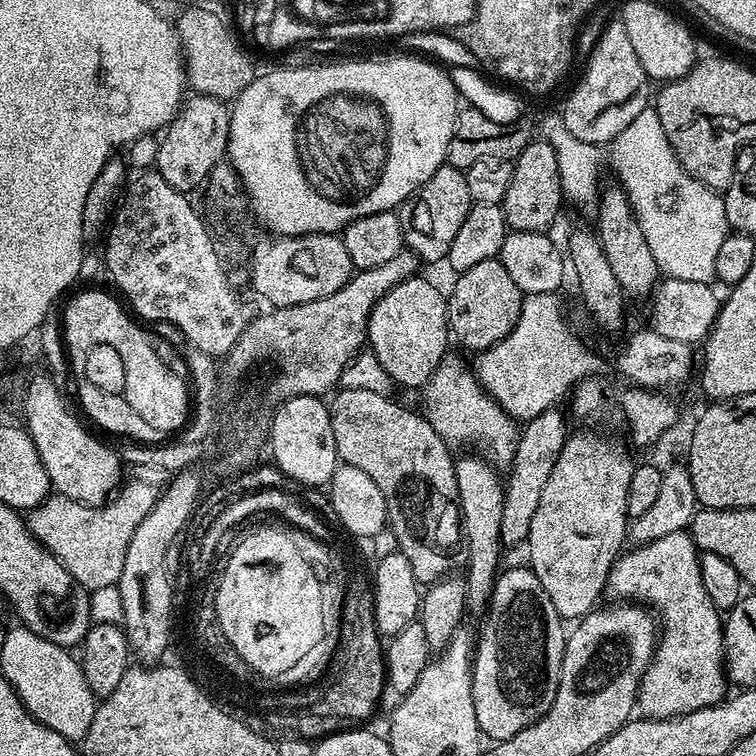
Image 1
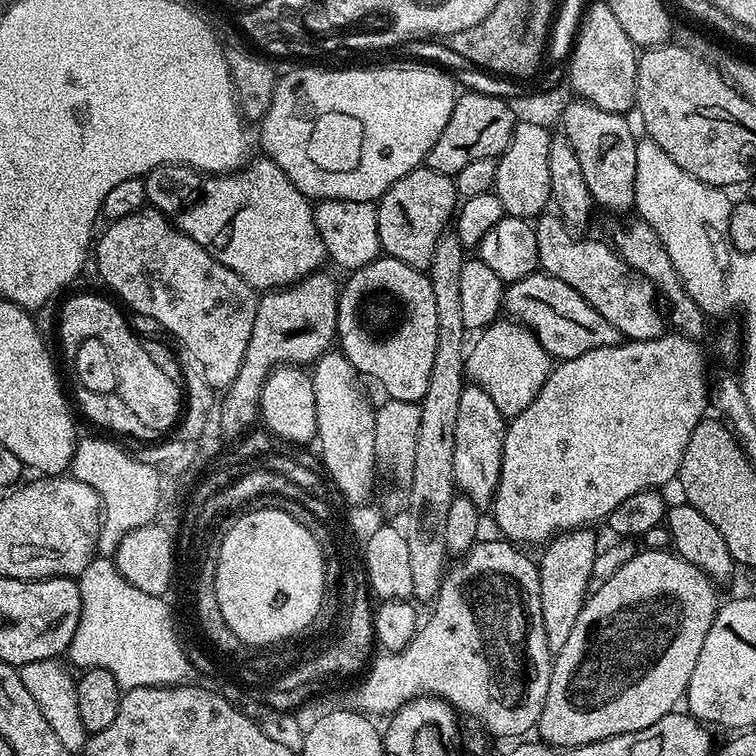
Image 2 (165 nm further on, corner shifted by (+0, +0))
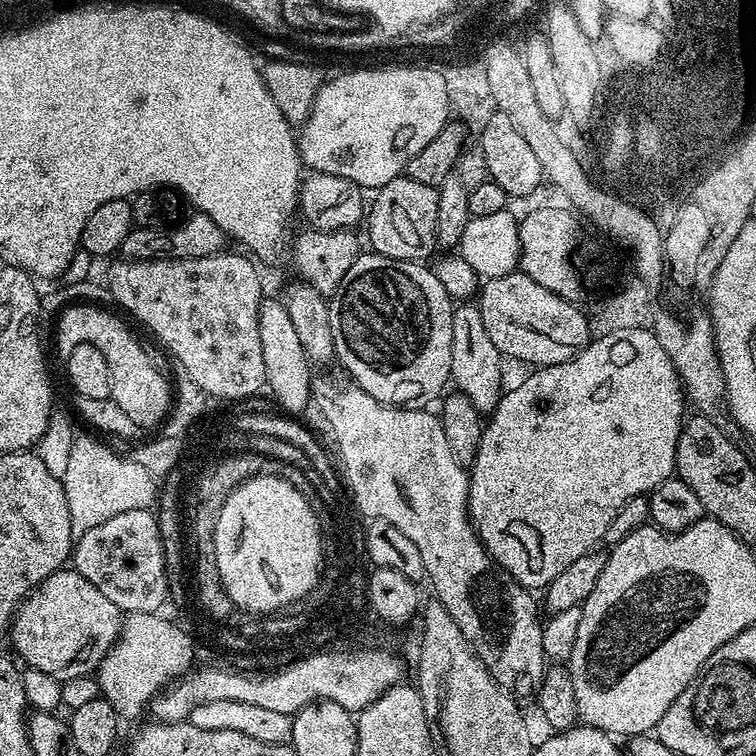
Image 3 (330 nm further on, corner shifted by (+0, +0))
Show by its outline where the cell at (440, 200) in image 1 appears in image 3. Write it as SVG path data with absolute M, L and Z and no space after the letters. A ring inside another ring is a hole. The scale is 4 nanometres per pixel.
M407 174L395 176L386 186L382 186L371 197L370 207L366 212L366 225L368 224L368 240L371 251L379 256L394 258L395 260L427 261L432 251L437 251L436 223L438 222L438 191L430 186L422 186L422 182L414 182Z

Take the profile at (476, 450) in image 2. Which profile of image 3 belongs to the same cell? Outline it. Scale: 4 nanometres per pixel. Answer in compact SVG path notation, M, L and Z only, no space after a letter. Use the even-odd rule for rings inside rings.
M460 302L452 310L452 341L450 342L451 379L455 387L481 414L495 412L505 387L500 377L502 357L498 346L490 342L490 334L486 334L486 326L482 326L482 314L479 307L472 302Z

